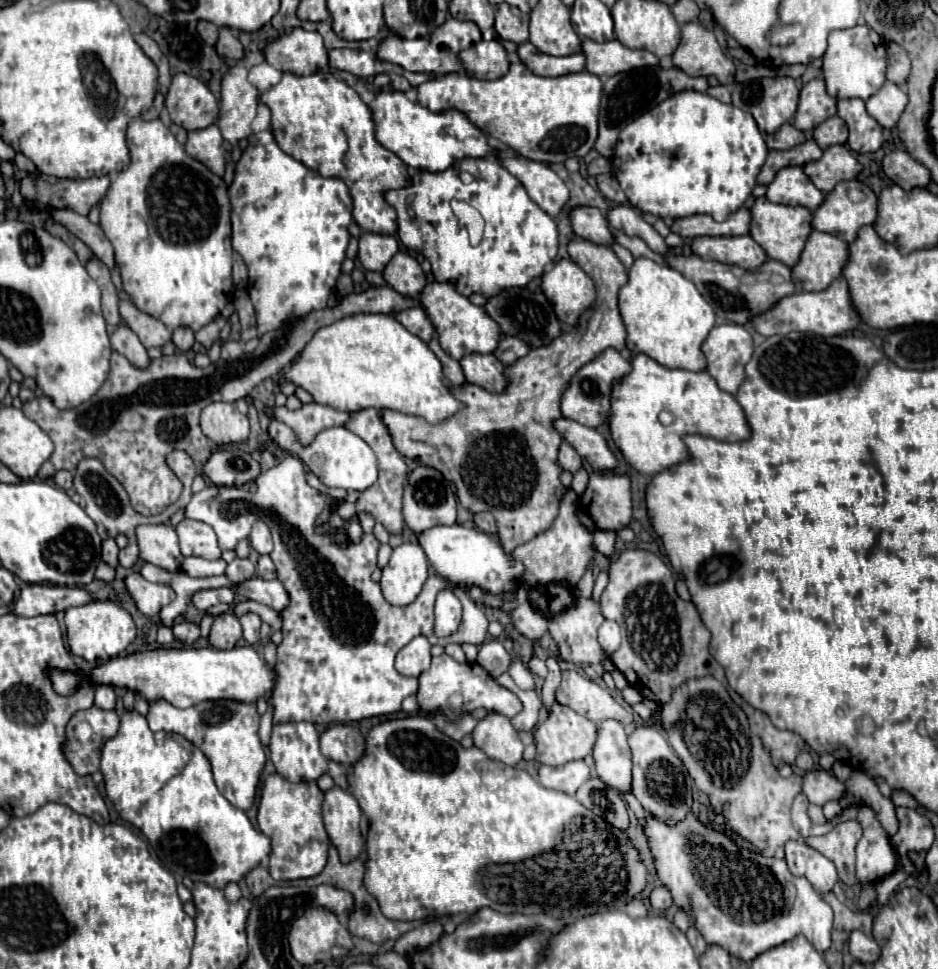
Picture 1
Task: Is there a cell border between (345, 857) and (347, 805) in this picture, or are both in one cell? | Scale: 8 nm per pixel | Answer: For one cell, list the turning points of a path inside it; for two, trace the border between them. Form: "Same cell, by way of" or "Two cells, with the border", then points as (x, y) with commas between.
Same cell, by way of (342, 831)

